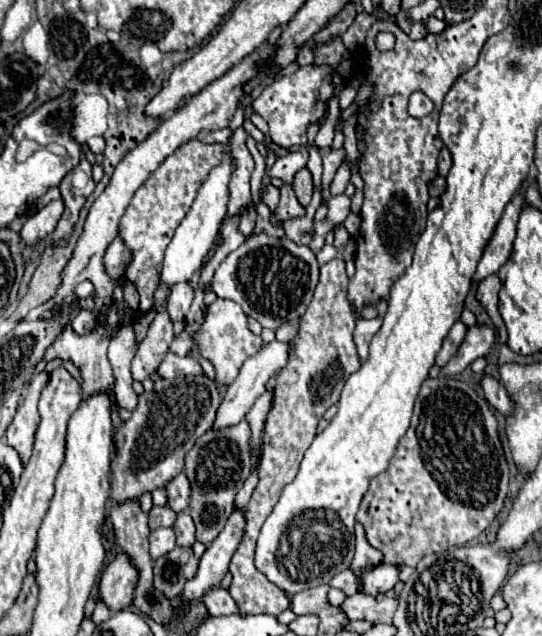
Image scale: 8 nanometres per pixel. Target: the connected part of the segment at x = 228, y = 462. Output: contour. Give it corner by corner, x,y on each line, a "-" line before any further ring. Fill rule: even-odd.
246,419
240,421
232,429
222,429
222,431
210,429
208,433
204,433
194,443
194,447
186,453
184,471
192,487
190,515
196,523
196,541
208,545
224,529
234,509
234,495
238,493
238,489
242,489
242,483
250,475
250,425
248,421

